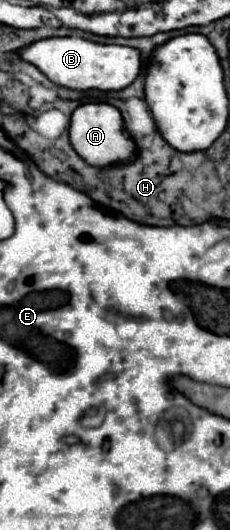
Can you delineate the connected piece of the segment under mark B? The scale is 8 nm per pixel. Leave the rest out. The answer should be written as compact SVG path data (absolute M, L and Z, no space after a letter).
M49 37L35 41L27 47L21 47L19 57L31 65L35 65L41 73L47 75L55 85L77 89L77 91L121 91L129 87L141 73L141 51L125 45L111 43L95 43L81 37Z

